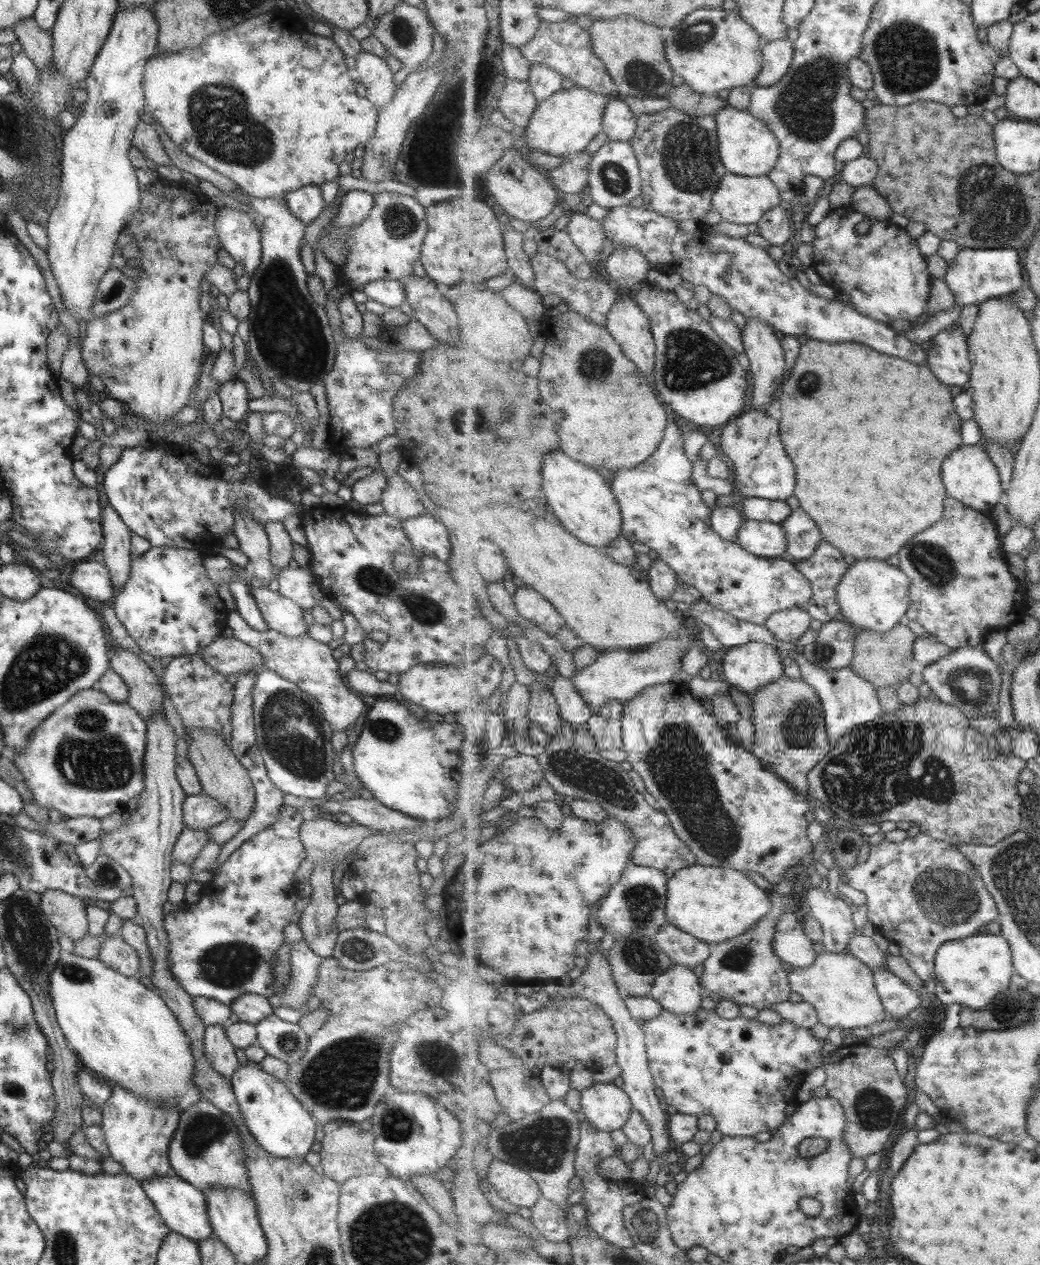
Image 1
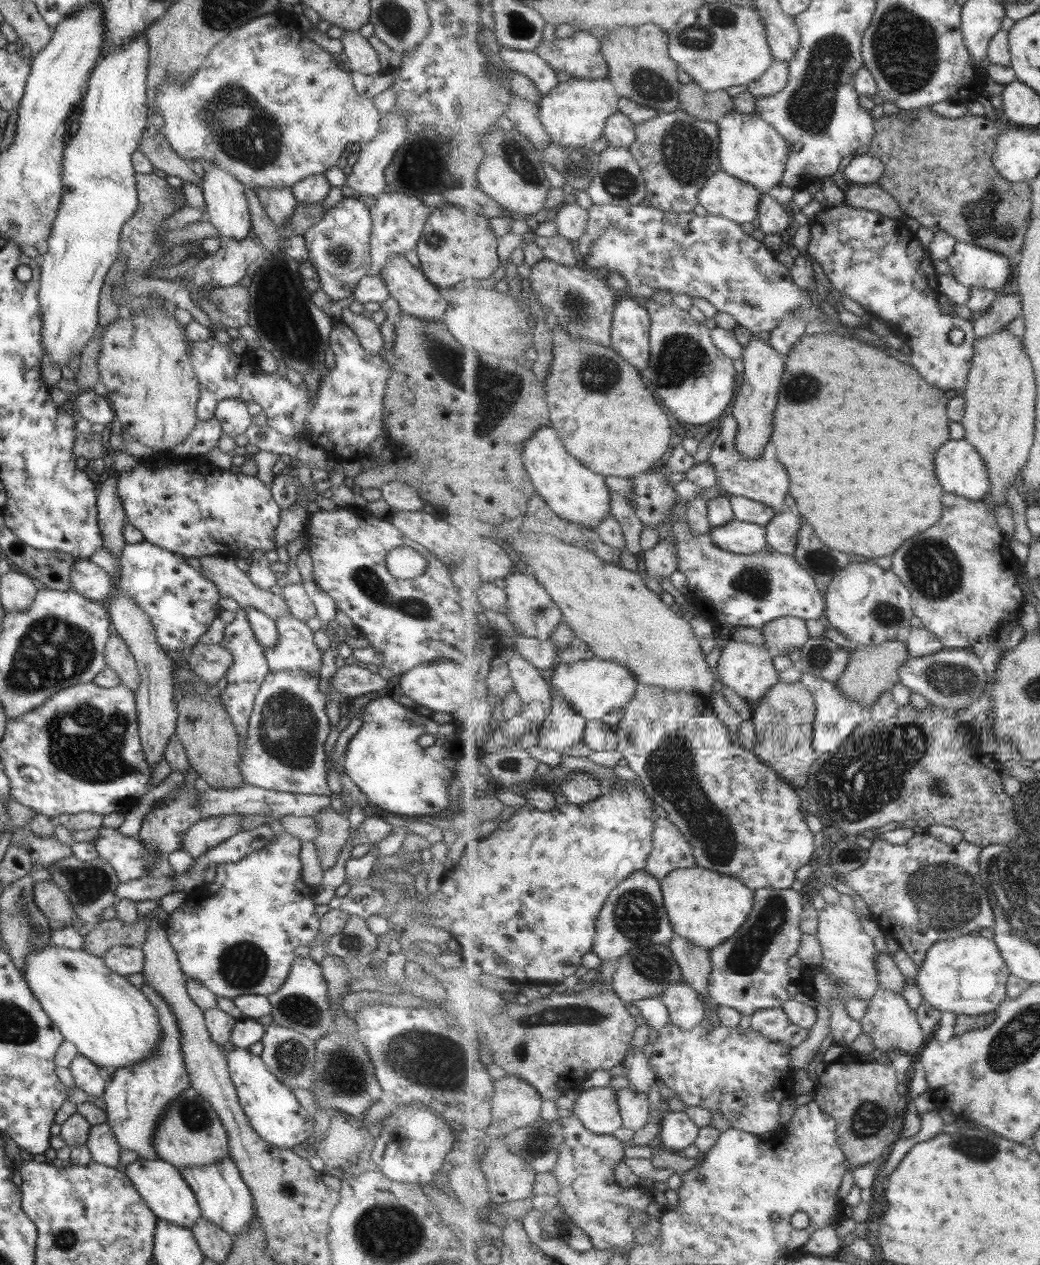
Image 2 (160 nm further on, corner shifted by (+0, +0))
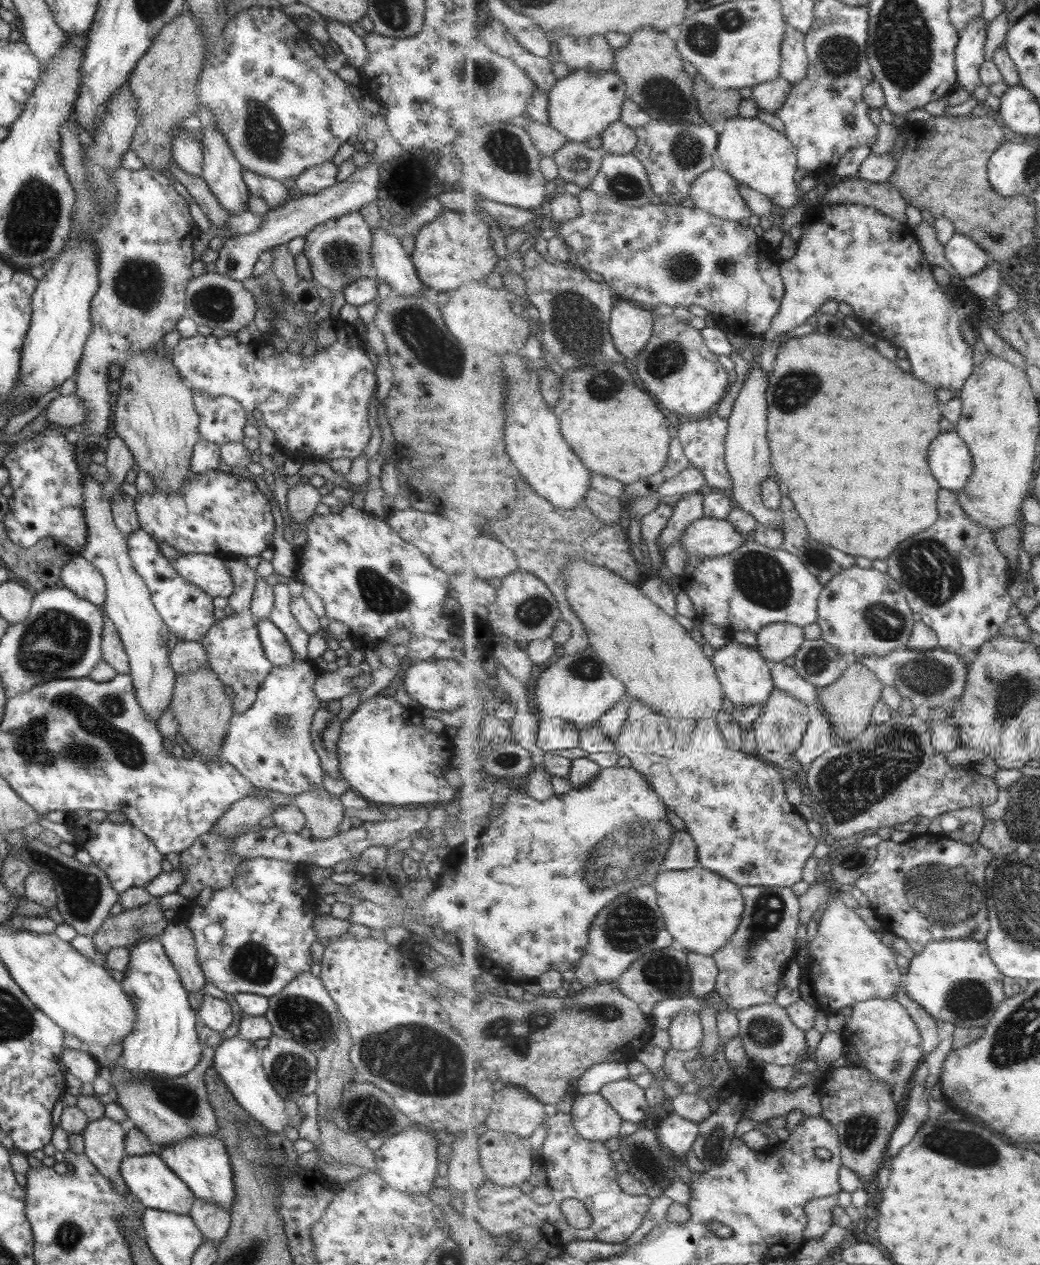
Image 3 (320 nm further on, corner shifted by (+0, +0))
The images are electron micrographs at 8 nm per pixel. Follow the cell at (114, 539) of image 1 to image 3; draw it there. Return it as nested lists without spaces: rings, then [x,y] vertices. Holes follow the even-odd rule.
[[[117,434],[109,439],[104,452],[106,459],[103,466],[108,472],[108,482],[103,484],[103,494],[110,504],[110,495],[115,488],[124,482],[125,475],[134,462],[132,454],[126,447],[123,439]]]

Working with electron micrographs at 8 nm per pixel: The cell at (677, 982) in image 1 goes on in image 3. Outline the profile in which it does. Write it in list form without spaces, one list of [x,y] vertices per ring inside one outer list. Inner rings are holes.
[[[683,1010],[677,1013],[667,1032],[671,1040],[671,1049],[677,1051],[693,1050],[702,1045],[704,1038],[702,1019],[695,1011]]]

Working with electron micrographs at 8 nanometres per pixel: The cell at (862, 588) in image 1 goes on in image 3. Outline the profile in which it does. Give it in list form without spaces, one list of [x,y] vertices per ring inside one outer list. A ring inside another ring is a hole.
[[[853,566],[844,569],[825,586],[819,600],[820,638],[852,661],[862,655],[887,656],[897,646],[907,646],[915,618],[899,581],[887,572]]]

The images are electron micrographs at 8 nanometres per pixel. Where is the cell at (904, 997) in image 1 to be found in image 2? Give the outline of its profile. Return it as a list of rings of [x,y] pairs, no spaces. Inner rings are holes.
[[[880,988],[870,1004],[867,1016],[861,1021],[863,1030],[872,1039],[874,1047],[883,1051],[883,1055],[891,1050],[901,1050],[911,1056],[928,1043],[929,1038],[919,1024],[916,1011],[909,1008],[901,992]]]

